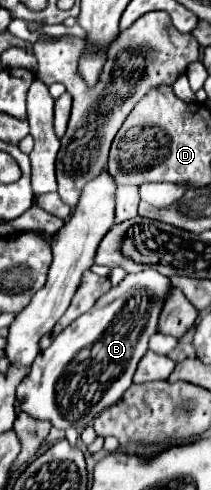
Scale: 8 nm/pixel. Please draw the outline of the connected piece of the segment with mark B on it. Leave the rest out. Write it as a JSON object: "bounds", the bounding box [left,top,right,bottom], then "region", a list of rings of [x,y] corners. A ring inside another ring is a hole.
{"bounds":[16,269,174,429],"region":[[[146,269],[140,273],[128,273],[116,287],[112,287],[106,295],[102,295],[90,311],[80,315],[76,321],[72,321],[54,341],[48,349],[40,351],[36,357],[30,373],[22,379],[22,383],[16,389],[16,399],[22,407],[22,411],[30,413],[36,419],[48,419],[56,429],[84,429],[92,425],[94,417],[102,413],[106,407],[120,401],[122,393],[132,385],[132,377],[136,373],[138,361],[148,351],[148,341],[152,335],[158,333],[158,317],[162,311],[162,305],[170,293],[170,287],[174,289],[172,281],[168,277],[162,277],[156,269]],[[88,349],[88,357],[80,359],[82,351]]]}

